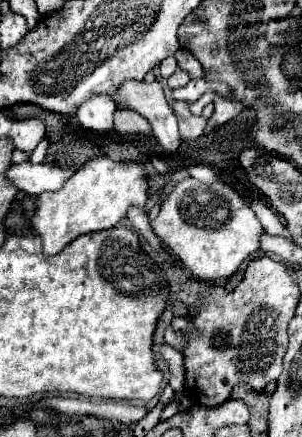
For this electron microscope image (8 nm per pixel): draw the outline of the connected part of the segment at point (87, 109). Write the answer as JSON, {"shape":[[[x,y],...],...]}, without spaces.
{"shape":[[[95,95],[79,107],[75,117],[85,129],[91,129],[95,133],[111,133],[113,113],[115,113],[115,101],[109,99],[107,95]]]}

